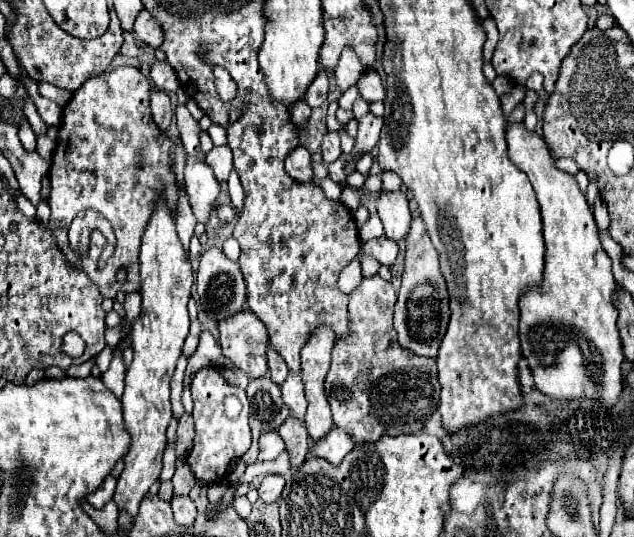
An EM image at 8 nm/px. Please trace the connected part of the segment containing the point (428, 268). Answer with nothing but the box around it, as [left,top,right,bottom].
[395,217,449,357]

